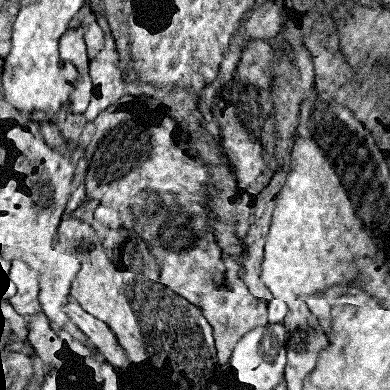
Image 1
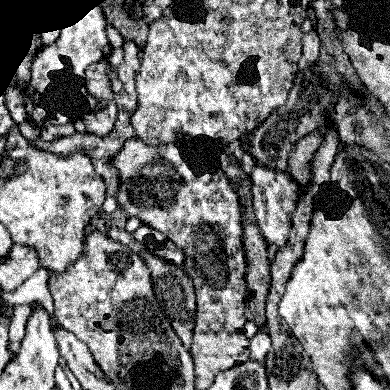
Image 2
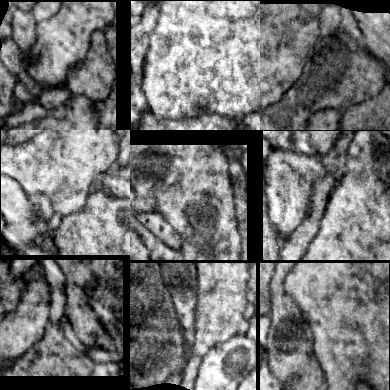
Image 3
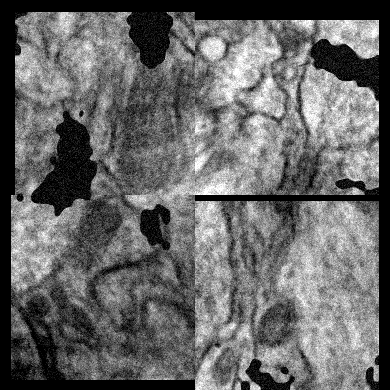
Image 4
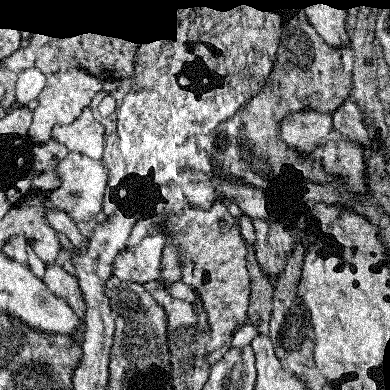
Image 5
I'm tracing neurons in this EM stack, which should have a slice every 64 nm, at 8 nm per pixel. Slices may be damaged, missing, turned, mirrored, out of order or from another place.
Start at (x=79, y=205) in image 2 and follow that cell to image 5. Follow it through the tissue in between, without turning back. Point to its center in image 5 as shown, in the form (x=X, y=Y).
(x=82, y=182)

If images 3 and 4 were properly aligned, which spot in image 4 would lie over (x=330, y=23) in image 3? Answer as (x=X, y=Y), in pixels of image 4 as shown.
(x=95, y=195)

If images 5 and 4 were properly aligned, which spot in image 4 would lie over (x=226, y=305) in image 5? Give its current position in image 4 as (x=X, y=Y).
(x=209, y=297)

